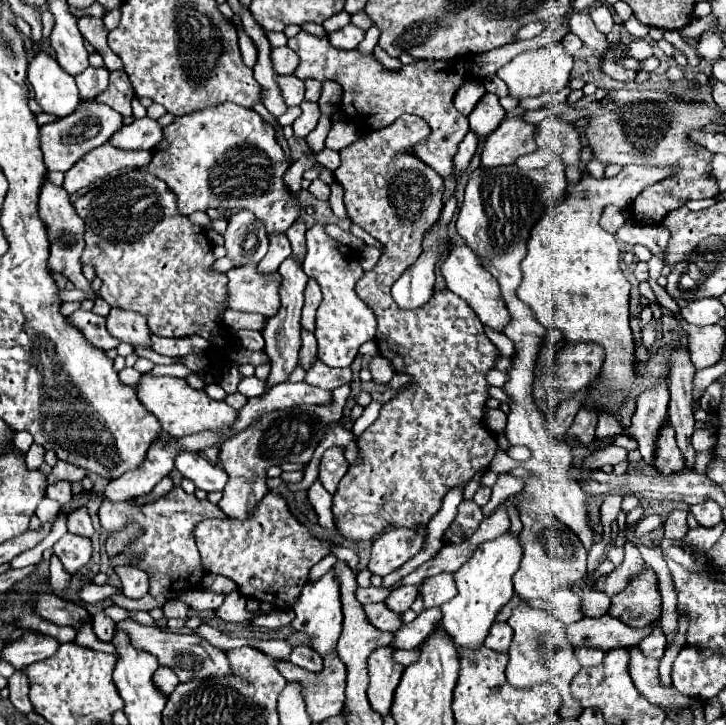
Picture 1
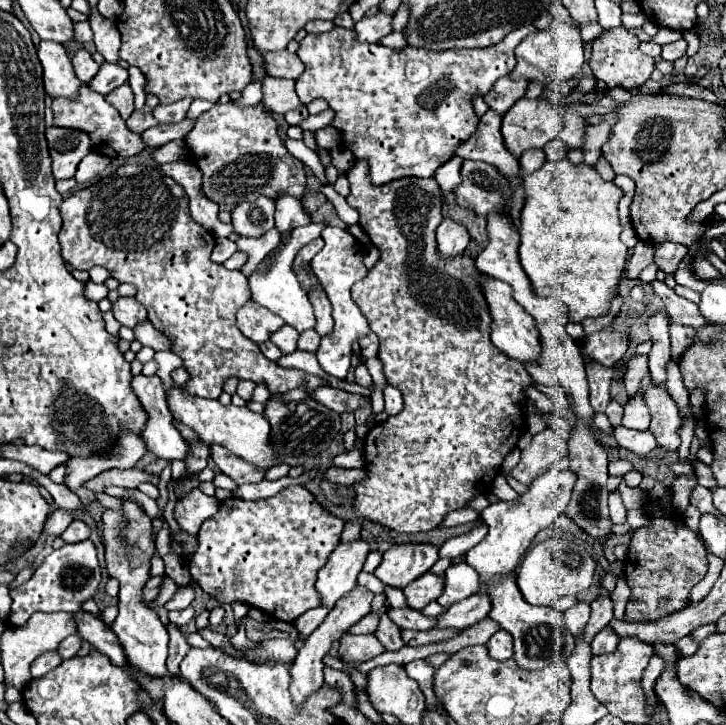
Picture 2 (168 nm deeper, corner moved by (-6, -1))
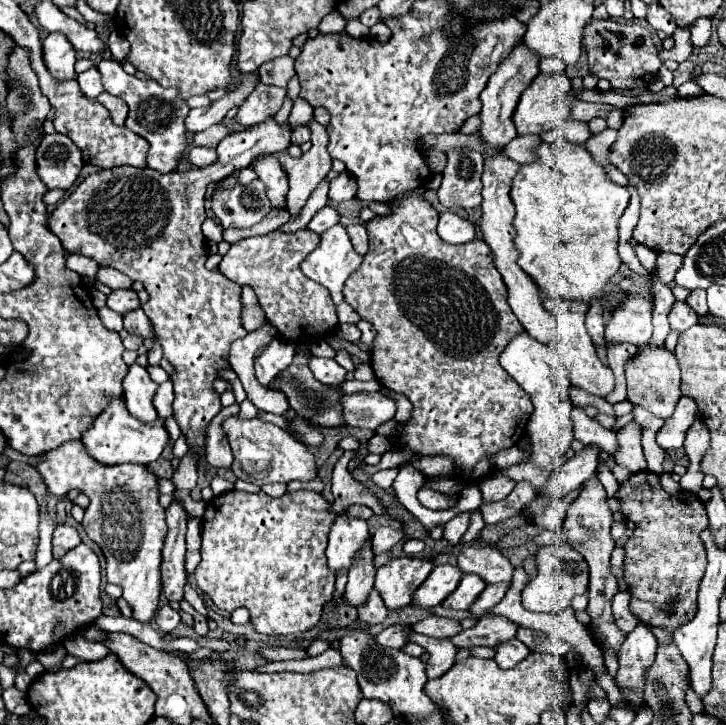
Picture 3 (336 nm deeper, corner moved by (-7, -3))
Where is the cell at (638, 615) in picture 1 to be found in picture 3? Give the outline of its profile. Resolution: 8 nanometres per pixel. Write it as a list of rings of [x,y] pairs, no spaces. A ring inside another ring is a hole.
[[[644,470],[632,474],[626,482],[620,484],[620,490],[616,494],[626,520],[636,522],[636,528],[628,542],[624,544],[626,560],[624,560],[624,582],[628,584],[630,592],[630,610],[632,614],[646,624],[660,626],[668,632],[674,632],[680,624],[686,624],[696,614],[696,598],[700,580],[704,576],[704,548],[700,548],[700,528],[708,524],[708,516],[704,512],[704,504],[696,494],[678,492],[678,494],[666,494],[660,486],[658,474]]]

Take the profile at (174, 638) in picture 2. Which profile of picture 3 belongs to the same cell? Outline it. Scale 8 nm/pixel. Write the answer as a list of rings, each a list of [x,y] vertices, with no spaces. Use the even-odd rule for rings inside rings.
[[[164,606],[158,610],[156,614],[156,624],[160,626],[162,632],[172,632],[178,628],[180,624],[180,614],[176,610],[172,610],[170,606]]]

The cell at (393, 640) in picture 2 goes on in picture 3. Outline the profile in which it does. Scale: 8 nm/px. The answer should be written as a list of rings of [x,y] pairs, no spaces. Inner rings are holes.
[[[372,590],[368,604],[364,604],[364,608],[358,608],[358,618],[360,618],[360,622],[364,622],[368,626],[378,626],[388,618],[388,608],[384,606],[384,602],[380,600],[380,594],[376,590]]]

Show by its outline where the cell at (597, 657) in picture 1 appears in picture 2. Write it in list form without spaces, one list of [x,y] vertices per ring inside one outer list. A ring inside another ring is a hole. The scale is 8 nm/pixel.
[[[605,626],[591,642],[591,648],[593,648],[593,654],[609,654],[617,648],[619,644],[619,638],[615,638],[615,634],[611,634],[611,628]]]

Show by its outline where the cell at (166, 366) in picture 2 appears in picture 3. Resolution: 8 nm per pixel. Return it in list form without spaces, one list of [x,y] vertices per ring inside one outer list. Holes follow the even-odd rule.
[[[166,380],[164,384],[160,384],[156,396],[154,396],[154,404],[156,404],[156,410],[160,414],[162,420],[168,420],[172,418],[172,404],[174,404],[174,388],[172,388],[172,382]]]

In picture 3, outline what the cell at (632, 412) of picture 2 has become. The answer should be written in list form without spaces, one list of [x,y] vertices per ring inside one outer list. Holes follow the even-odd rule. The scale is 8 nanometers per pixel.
[[[632,420],[624,428],[616,432],[620,450],[614,454],[616,464],[628,468],[632,474],[638,470],[646,470],[646,458],[642,454],[642,426]]]

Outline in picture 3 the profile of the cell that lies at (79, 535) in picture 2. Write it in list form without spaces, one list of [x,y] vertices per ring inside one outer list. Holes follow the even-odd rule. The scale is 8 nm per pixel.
[[[66,524],[58,526],[58,528],[54,530],[54,534],[52,534],[52,544],[54,544],[54,546],[62,546],[62,548],[66,548],[66,550],[76,548],[80,542],[82,542],[82,538],[80,538],[80,534],[76,532],[76,528],[66,526]]]

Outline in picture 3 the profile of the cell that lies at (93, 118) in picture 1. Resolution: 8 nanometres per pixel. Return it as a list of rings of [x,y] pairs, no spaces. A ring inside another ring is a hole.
[[[46,134],[36,150],[36,162],[38,162],[38,172],[40,178],[44,180],[44,184],[48,184],[48,188],[64,188],[68,190],[82,166],[82,152],[80,148],[64,134]]]

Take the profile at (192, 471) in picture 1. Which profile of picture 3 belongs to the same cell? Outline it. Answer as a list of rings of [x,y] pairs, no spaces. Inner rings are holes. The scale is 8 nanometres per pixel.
[[[132,364],[126,378],[122,380],[122,388],[124,388],[126,408],[136,420],[140,420],[144,424],[152,424],[152,422],[160,420],[160,416],[152,404],[158,384],[150,380],[146,368]]]

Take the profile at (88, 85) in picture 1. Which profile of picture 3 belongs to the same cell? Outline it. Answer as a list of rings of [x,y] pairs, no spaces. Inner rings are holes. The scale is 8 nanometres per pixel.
[[[102,60],[98,64],[98,70],[102,74],[102,86],[104,92],[120,96],[130,106],[130,122],[126,122],[126,128],[140,134],[150,142],[148,150],[148,168],[158,172],[172,172],[176,164],[186,154],[186,132],[184,132],[184,116],[190,112],[184,100],[176,96],[174,88],[160,88],[154,80],[138,80],[136,76],[130,76],[124,72],[122,64],[114,60]]]

